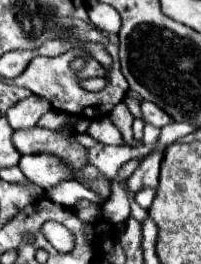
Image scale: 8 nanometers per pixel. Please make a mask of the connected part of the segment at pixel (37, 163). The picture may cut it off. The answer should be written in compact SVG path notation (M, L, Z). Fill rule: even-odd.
M24 155L20 159L20 171L38 187L42 189L52 189L56 187L60 181L68 179L64 165L58 163L58 159L54 155Z

